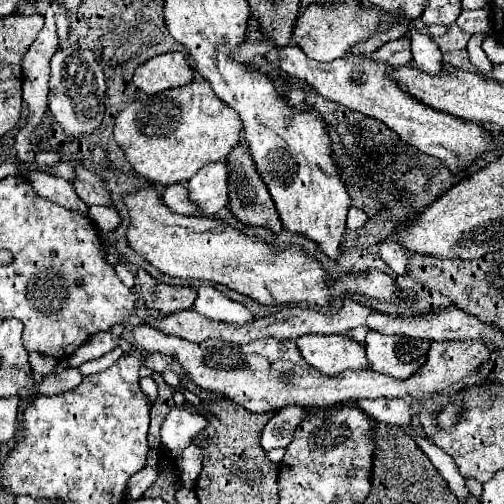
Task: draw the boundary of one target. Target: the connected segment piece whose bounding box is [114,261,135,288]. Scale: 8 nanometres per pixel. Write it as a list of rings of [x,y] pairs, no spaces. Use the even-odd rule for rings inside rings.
[[[120,261],[116,267],[114,267],[118,278],[129,288],[135,285],[135,277],[129,272],[125,264]]]

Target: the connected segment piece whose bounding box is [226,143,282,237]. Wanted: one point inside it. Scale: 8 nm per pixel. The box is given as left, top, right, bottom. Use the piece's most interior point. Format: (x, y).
(250, 202)

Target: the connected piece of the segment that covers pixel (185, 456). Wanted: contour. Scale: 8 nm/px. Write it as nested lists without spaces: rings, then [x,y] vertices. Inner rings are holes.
[[[188,445],[182,451],[182,455],[176,459],[176,467],[180,471],[184,487],[192,489],[200,475],[200,469],[202,469],[202,451],[196,445]]]

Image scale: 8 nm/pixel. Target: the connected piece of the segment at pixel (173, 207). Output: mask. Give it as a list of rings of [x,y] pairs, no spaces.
[[[174,183],[170,187],[166,187],[160,195],[160,199],[166,203],[166,207],[170,207],[170,211],[174,211],[176,215],[194,215],[196,209],[194,205],[188,201],[188,191],[182,183]]]

